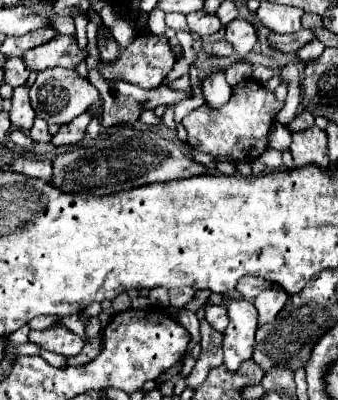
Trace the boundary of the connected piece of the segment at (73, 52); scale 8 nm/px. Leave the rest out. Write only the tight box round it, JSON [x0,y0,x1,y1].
[23,36,87,70]

